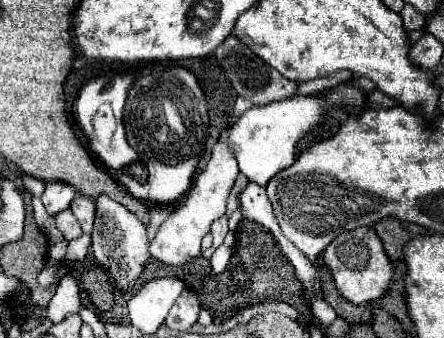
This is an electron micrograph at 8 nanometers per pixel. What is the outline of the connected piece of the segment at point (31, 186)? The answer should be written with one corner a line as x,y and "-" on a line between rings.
24,175
24,177
22,177
22,183
24,183
24,189
26,189
28,193
32,193
32,197
40,197
42,191
44,191
44,181
42,181
42,179

